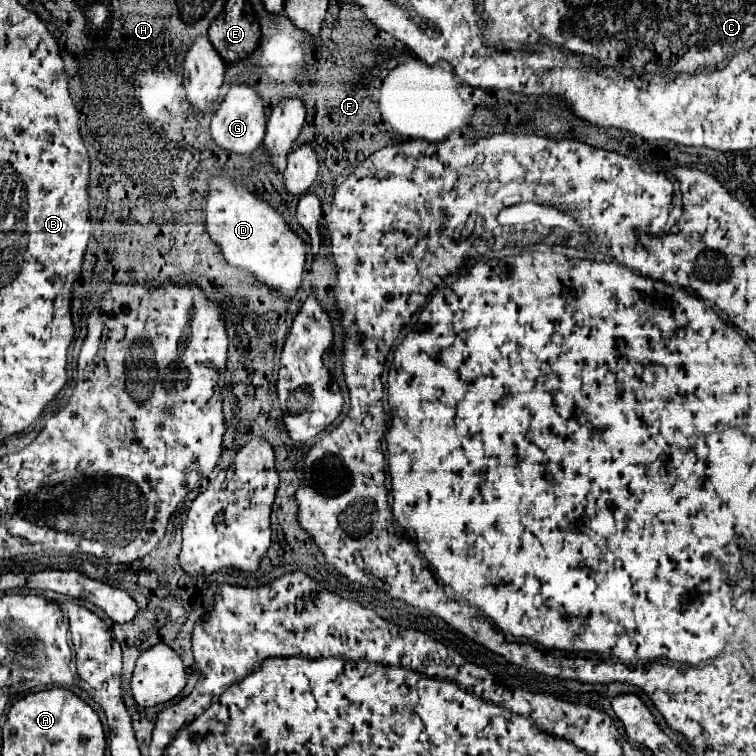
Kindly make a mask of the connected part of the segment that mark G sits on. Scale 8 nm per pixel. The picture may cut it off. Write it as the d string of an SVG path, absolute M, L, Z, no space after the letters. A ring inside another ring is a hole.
M232 86L226 98L222 100L220 108L212 116L210 134L216 146L220 146L222 150L250 156L262 144L266 134L266 116L264 116L264 104L260 96L248 86Z

